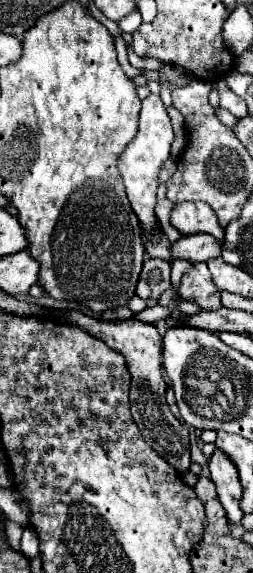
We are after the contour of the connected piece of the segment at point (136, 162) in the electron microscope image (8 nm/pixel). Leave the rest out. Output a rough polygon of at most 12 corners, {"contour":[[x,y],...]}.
{"contour":[[160,95],[146,97],[122,153],[126,195],[154,231],[158,171],[174,133]]}

